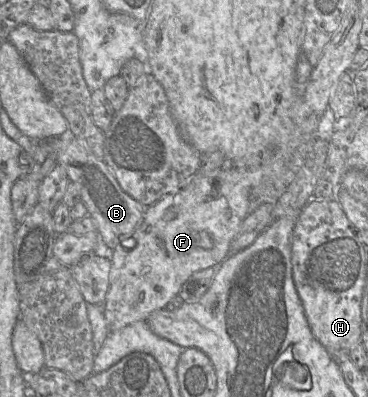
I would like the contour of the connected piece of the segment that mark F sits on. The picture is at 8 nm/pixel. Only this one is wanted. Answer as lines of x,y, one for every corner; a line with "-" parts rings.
216,169
199,171
177,191
146,207
142,223
133,233
136,245
132,249
118,245
114,249
109,274
109,289
103,304
108,333
136,321
146,321
156,310
163,309
179,294
182,285
195,272
217,267
230,255
231,244
242,221
249,214
249,194
262,181
262,169
256,171

